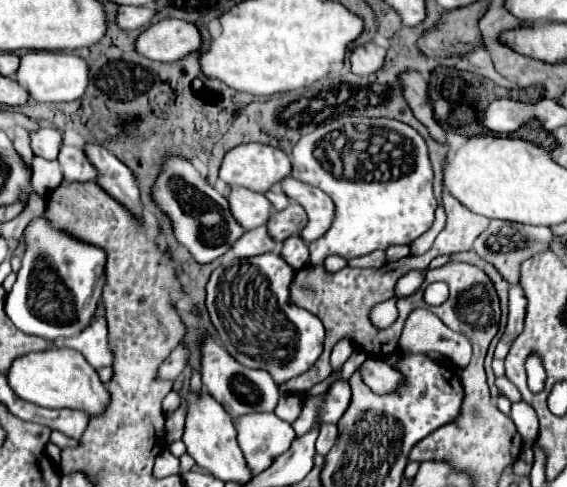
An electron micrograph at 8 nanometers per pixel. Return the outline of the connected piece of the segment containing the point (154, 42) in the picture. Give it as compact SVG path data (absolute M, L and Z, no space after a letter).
M165 19L151 25L137 39L137 51L153 61L179 61L203 45L201 31L195 23Z

